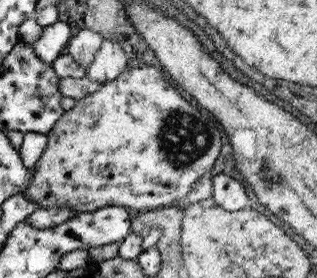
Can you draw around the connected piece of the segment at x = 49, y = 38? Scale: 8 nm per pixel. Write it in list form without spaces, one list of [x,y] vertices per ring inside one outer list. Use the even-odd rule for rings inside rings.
[[[63,18],[54,24],[42,27],[41,37],[31,45],[34,55],[45,64],[52,63],[71,36],[71,28]]]

